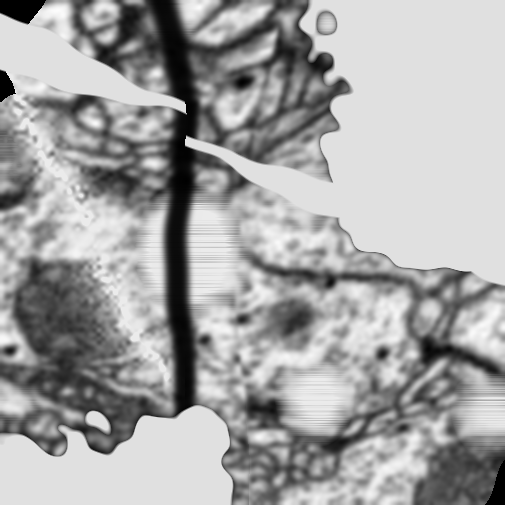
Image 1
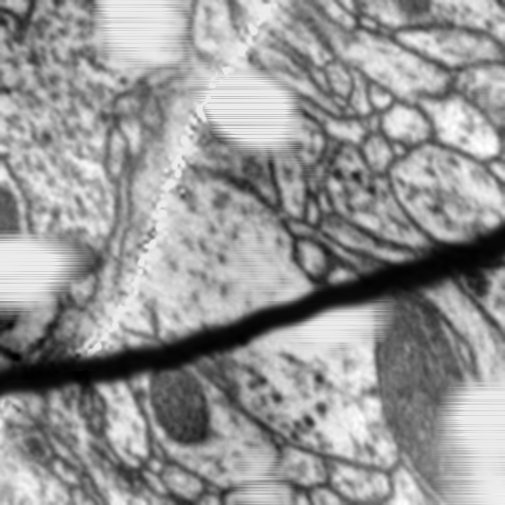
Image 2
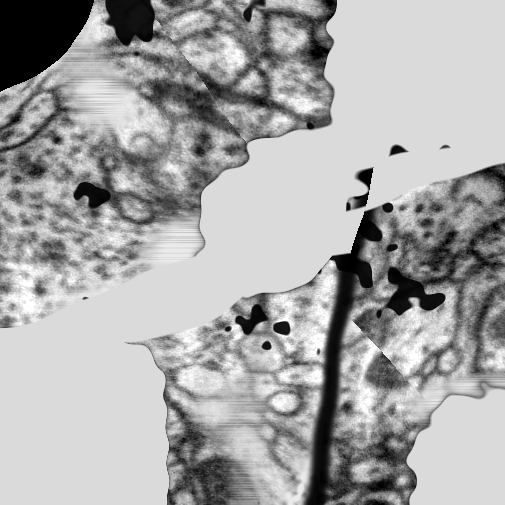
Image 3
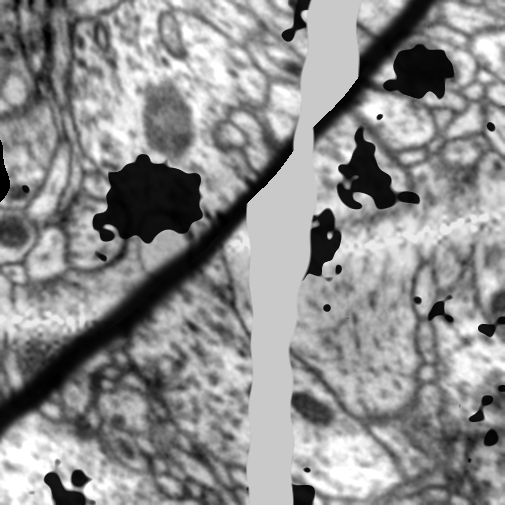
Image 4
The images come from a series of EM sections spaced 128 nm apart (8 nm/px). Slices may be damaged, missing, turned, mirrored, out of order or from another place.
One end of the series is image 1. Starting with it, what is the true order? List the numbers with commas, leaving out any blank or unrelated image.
1, 4, 3, 2

